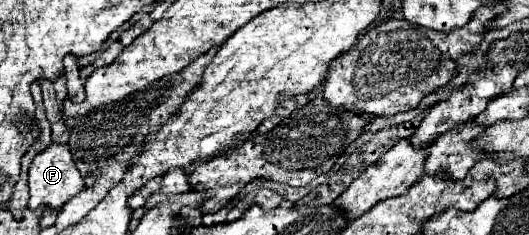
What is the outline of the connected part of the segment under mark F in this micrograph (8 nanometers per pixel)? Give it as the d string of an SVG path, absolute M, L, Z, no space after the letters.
M53 142L33 158L29 166L29 192L31 192L29 208L37 208L41 204L49 208L61 208L69 198L73 198L73 194L79 194L83 188L85 188L85 182L73 162L73 156L67 144Z

